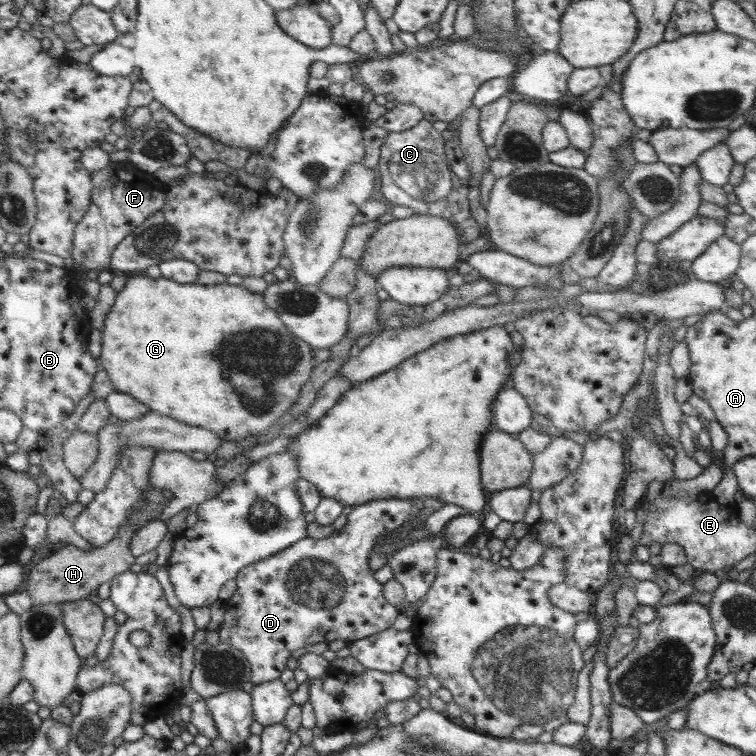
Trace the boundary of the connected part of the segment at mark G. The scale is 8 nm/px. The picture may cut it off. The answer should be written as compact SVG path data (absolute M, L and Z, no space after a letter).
M142 274L130 278L124 285L123 290L117 293L115 303L104 320L99 339L101 340L101 344L99 344L101 356L98 359L98 369L106 370L108 377L113 382L115 391L136 398L149 411L208 430L216 434L220 441L239 442L245 438L252 440L268 433L269 429L283 419L282 416L300 398L302 386L310 379L312 370L316 365L312 347L302 338L294 335L282 323L274 309L266 307L262 293L254 293L241 285L232 285L227 282L215 285L201 285L198 282L178 284L178 282L164 277L154 279Z

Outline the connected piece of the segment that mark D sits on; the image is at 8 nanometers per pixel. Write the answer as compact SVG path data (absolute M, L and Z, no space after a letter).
M385 499L363 503L354 507L347 516L346 525L329 537L314 539L306 536L284 550L238 571L236 592L223 602L225 621L221 622L218 630L220 641L244 653L250 663L249 680L252 683L279 679L287 668L290 654L295 650L323 641L328 644L339 640L350 644L392 627L401 610L386 602L383 584L374 579L375 571L368 564L369 558L378 540L402 526L411 514L420 515L422 509L421 500Z

